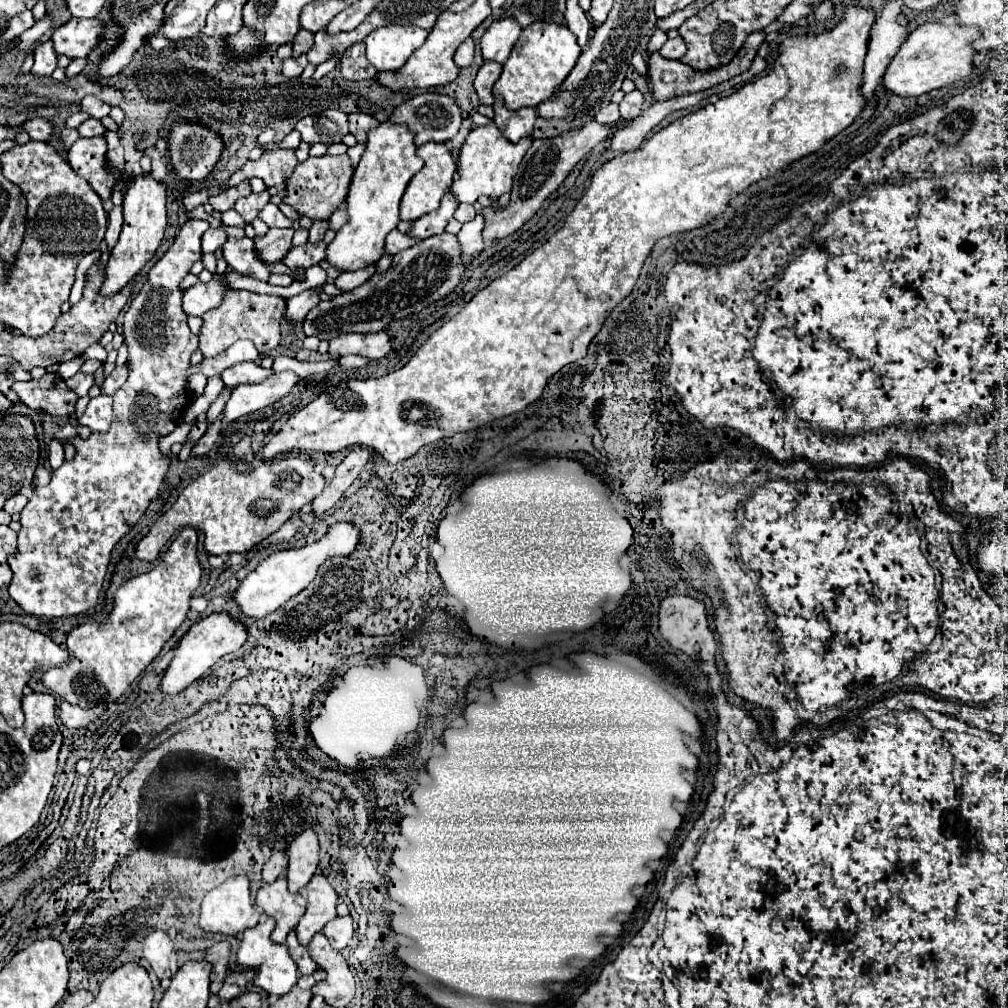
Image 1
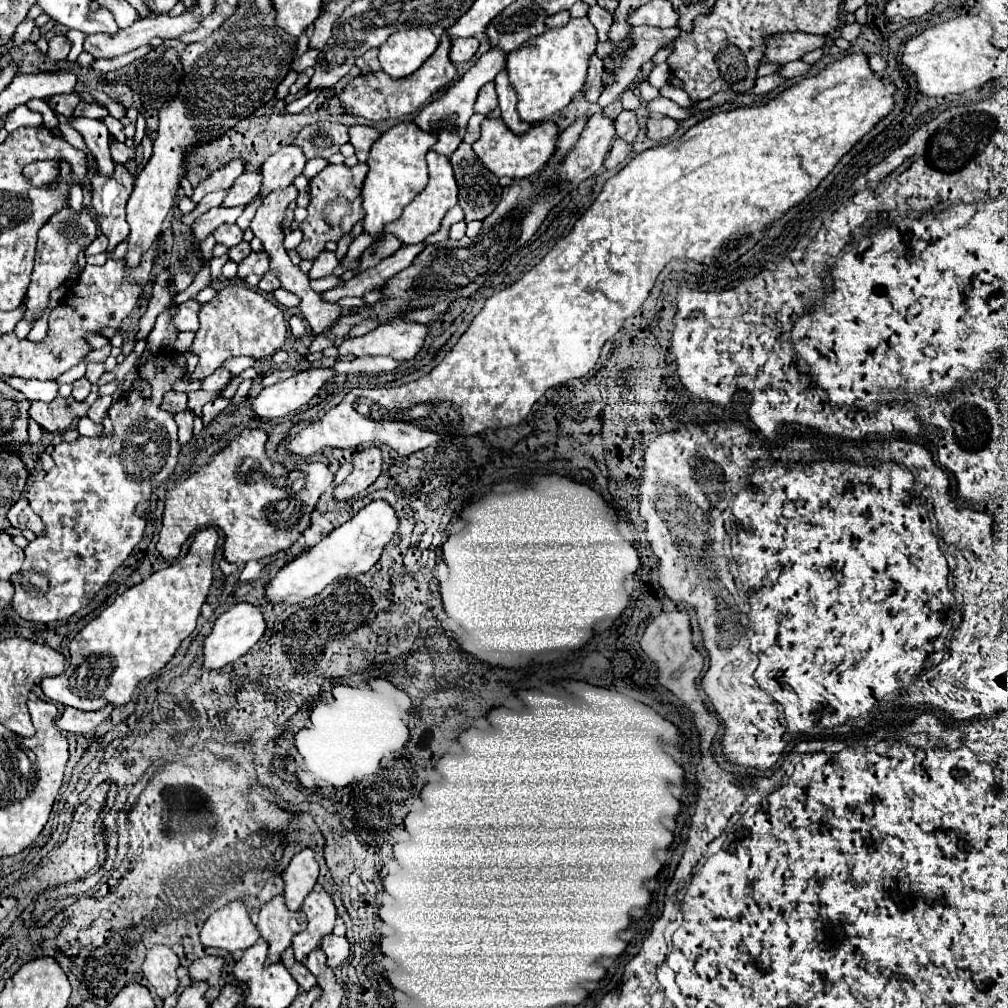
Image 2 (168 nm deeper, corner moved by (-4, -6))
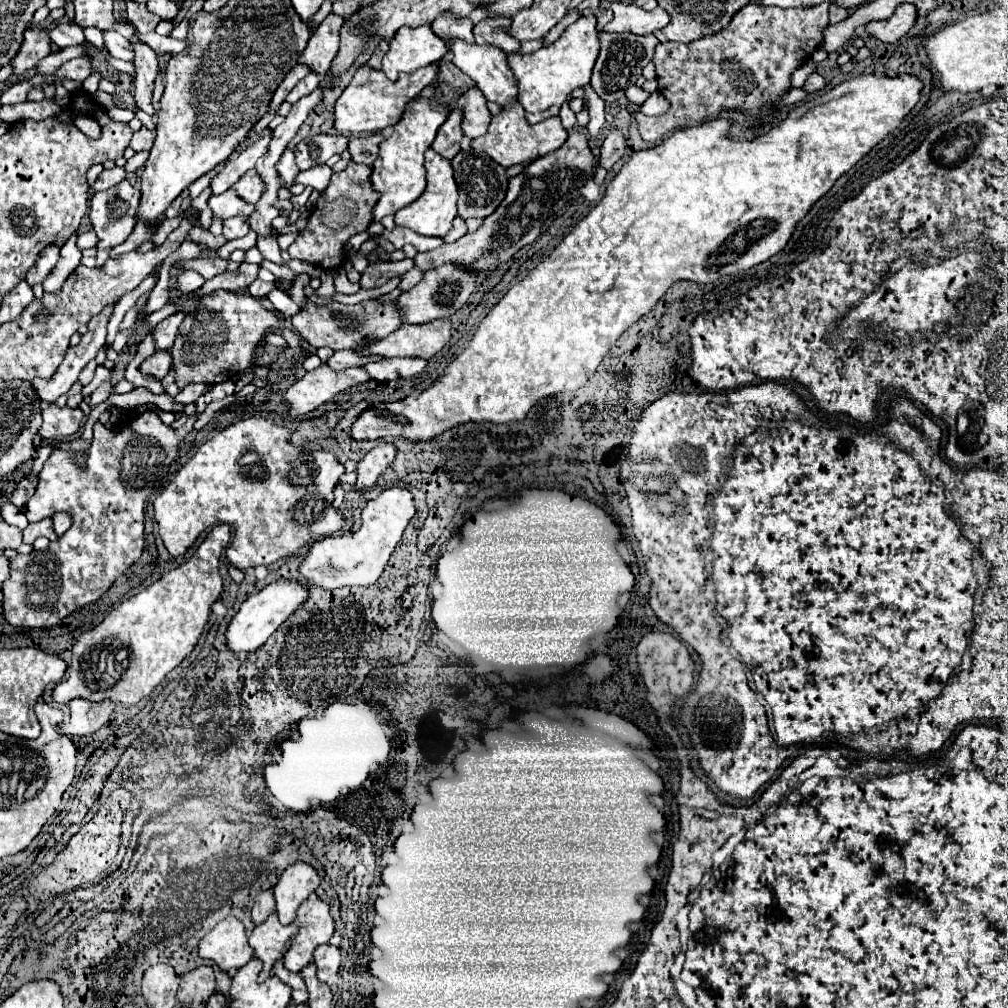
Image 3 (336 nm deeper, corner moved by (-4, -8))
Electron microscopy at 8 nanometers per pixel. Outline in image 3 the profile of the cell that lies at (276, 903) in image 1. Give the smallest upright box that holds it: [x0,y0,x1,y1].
[249,914,297,982]

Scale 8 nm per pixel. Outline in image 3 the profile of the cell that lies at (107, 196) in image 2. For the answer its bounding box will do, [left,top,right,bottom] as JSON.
[89,180,139,268]

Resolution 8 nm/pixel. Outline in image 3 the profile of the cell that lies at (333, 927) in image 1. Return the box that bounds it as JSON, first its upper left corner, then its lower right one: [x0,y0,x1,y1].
[313,944,341,982]

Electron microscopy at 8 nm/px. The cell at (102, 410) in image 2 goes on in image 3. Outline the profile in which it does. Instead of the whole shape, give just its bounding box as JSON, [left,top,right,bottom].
[89,382,113,408]

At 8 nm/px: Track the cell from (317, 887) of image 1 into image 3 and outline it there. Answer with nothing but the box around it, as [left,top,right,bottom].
[283,896,335,972]

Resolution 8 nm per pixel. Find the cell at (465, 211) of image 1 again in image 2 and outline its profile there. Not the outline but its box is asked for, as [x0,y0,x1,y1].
[451,142,501,222]

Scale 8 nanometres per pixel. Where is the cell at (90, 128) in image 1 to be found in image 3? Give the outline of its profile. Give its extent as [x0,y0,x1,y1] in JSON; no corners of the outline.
[125,152,149,172]

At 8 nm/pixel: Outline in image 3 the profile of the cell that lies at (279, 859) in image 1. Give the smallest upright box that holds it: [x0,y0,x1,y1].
[251,890,275,924]

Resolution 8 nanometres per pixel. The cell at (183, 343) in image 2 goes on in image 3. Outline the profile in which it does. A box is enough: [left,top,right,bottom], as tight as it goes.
[83,366,113,396]

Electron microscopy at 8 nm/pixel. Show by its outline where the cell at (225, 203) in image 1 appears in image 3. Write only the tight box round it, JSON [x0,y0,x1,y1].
[233,170,263,204]

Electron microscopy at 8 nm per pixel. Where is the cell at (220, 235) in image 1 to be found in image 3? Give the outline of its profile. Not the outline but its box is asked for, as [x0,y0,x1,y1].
[223,216,249,240]

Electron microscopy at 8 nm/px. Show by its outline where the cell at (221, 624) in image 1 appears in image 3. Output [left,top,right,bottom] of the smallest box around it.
[225,580,307,652]

